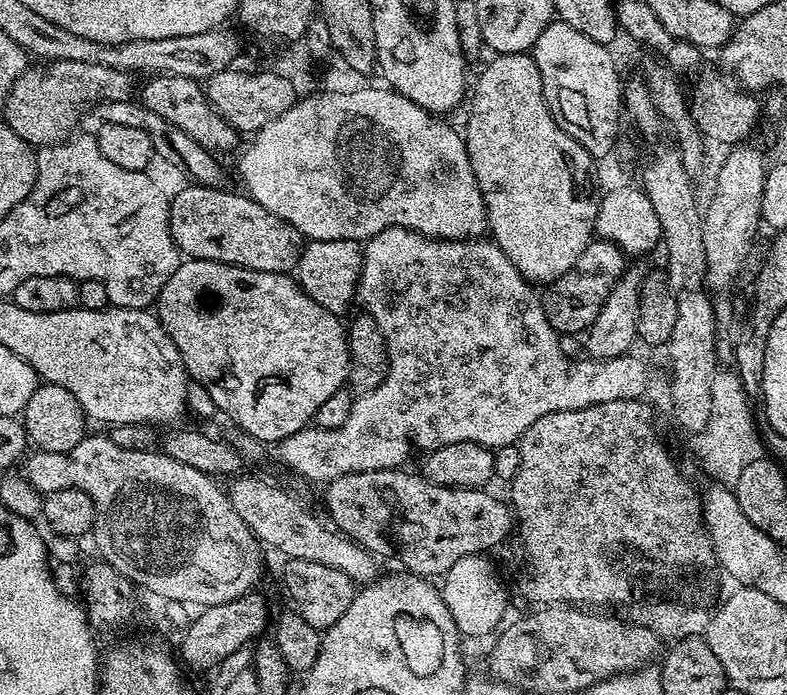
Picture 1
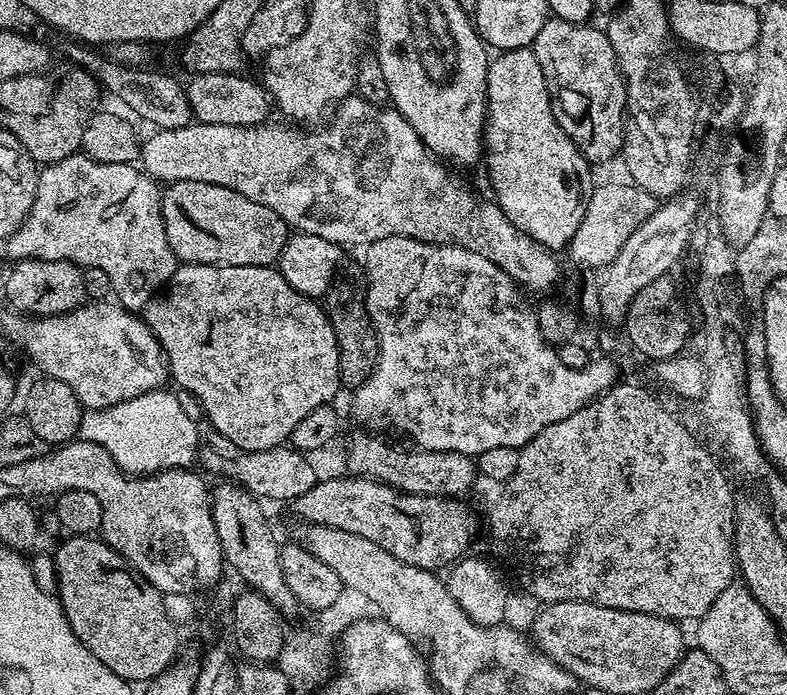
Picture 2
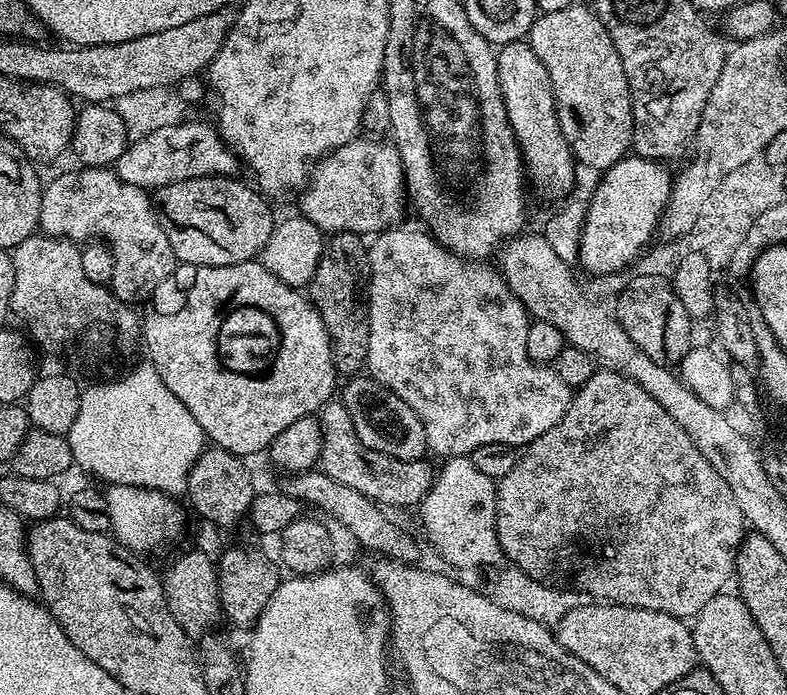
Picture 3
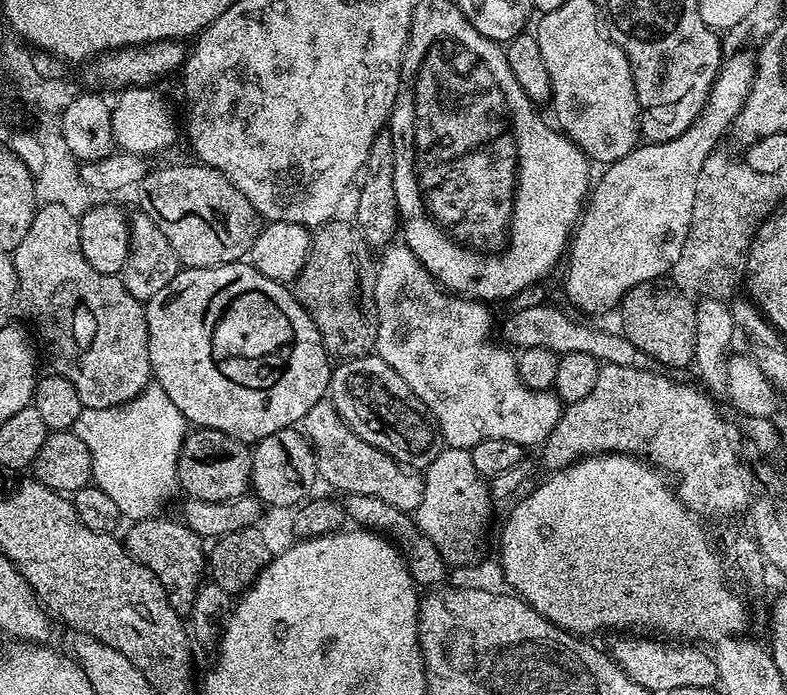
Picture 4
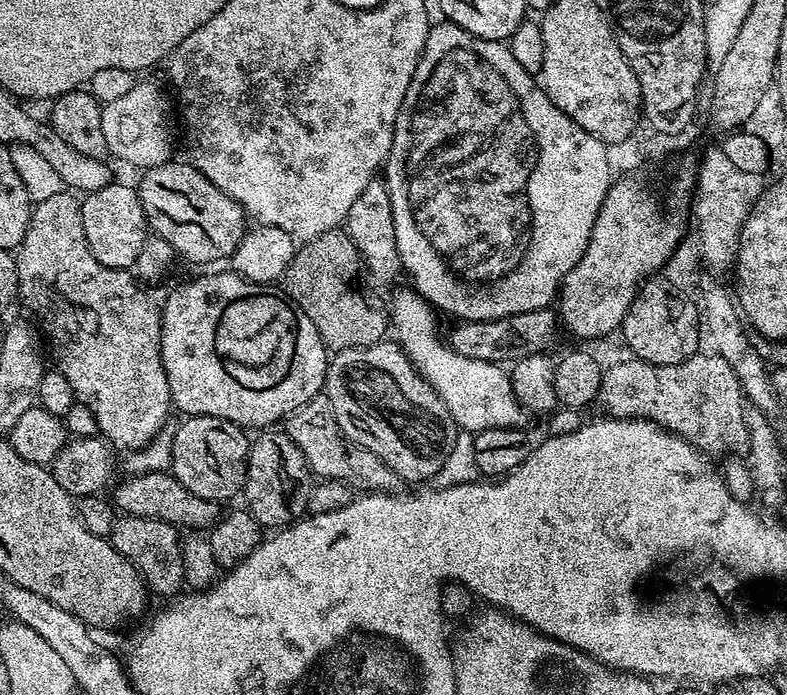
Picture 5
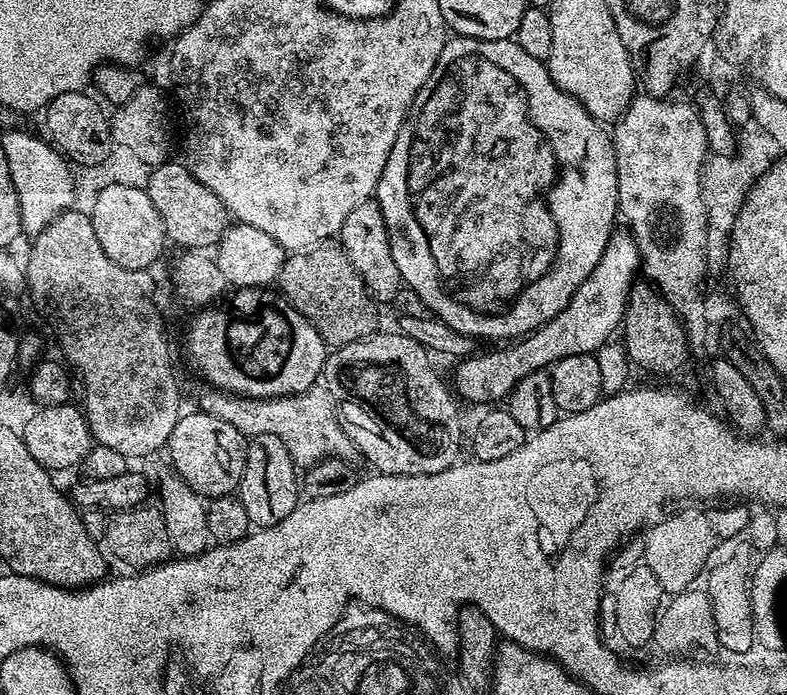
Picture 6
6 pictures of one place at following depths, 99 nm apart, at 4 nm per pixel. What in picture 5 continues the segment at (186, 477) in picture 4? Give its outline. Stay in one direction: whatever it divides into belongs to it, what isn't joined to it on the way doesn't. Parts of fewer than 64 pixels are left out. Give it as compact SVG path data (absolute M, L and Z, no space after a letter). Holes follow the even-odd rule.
M188 416L184 418L172 432L172 458L170 471L190 494L198 494L198 498L225 502L231 496L239 497L244 490L244 480L247 478L249 437L246 438L245 429L239 428L234 422L214 418L213 416Z

